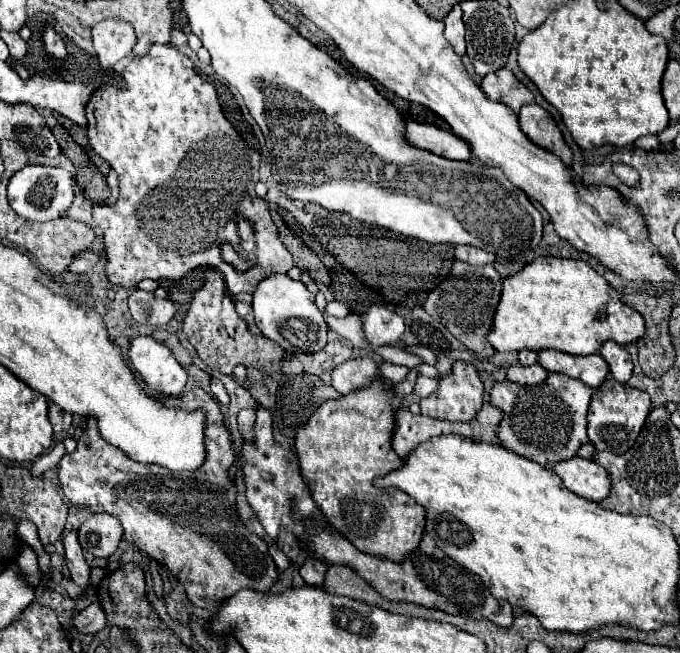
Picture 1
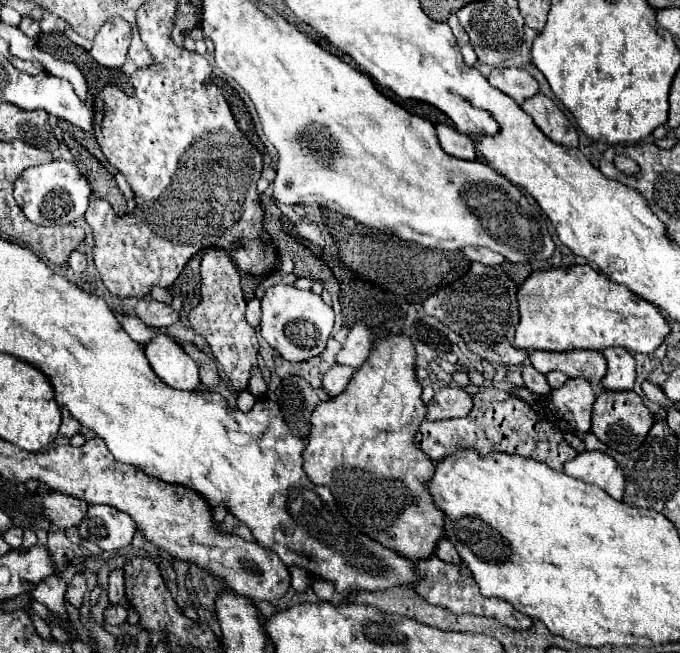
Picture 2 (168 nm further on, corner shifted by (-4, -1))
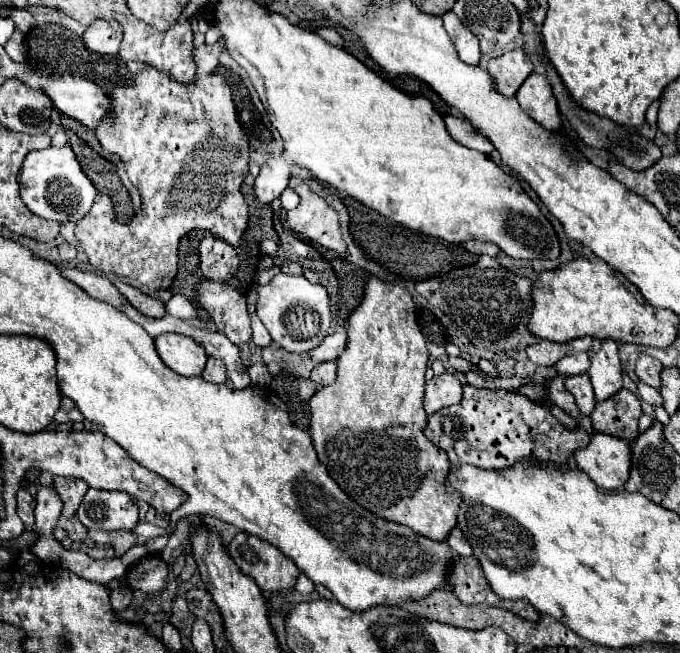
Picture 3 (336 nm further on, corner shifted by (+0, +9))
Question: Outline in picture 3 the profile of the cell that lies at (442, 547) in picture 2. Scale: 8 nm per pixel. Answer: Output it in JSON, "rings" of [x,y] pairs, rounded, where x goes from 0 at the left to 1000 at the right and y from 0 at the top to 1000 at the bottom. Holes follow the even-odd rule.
{"rings":[[[668,809],[668,812],[662,815],[659,833],[662,833],[662,839],[665,839],[674,851],[694,851],[694,839],[688,836],[688,827],[682,824],[682,818],[679,818],[674,809]]]}

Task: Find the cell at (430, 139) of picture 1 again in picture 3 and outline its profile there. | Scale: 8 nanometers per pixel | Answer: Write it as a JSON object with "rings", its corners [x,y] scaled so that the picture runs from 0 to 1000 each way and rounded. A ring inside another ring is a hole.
{"rings":[[[659,175],[653,184],[656,184],[656,196],[659,196],[662,208],[671,211],[671,217],[676,217],[679,224],[697,227],[697,230],[712,233],[712,236],[721,236],[726,230],[724,217],[718,217],[718,211],[709,211],[709,205],[685,181]]]}

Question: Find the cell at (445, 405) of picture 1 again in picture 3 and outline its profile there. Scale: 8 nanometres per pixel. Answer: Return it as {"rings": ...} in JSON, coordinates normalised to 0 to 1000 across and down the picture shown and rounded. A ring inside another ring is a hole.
{"rings":[[[653,570],[653,573],[638,576],[635,582],[626,585],[624,628],[629,637],[644,631],[647,625],[674,619],[676,613],[679,613],[679,588],[668,573]]]}

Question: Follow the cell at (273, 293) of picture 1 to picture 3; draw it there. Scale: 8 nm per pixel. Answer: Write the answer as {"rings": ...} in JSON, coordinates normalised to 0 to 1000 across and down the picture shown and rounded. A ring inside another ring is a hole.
{"rings":[[[406,420],[391,438],[376,435],[376,481],[397,508],[400,521],[424,539],[447,542],[468,530],[485,502],[485,459],[474,435],[459,435],[447,423]]]}

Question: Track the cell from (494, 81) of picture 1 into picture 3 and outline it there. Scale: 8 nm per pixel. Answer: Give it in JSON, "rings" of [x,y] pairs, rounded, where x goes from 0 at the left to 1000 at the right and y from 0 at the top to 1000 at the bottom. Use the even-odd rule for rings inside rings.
{"rings":[[[768,74],[741,80],[718,98],[718,110],[726,119],[732,141],[744,150],[753,150],[762,141],[765,129],[782,113],[782,107],[785,101]]]}

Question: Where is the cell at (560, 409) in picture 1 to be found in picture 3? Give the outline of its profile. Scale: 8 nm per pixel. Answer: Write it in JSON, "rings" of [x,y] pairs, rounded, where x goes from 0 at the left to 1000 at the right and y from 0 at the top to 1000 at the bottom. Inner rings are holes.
{"rings":[[[850,573],[850,576],[835,576],[832,585],[829,585],[832,597],[847,609],[847,619],[850,625],[859,631],[859,634],[868,634],[874,628],[874,597],[871,597],[871,588],[868,588],[868,579],[865,573]]]}

